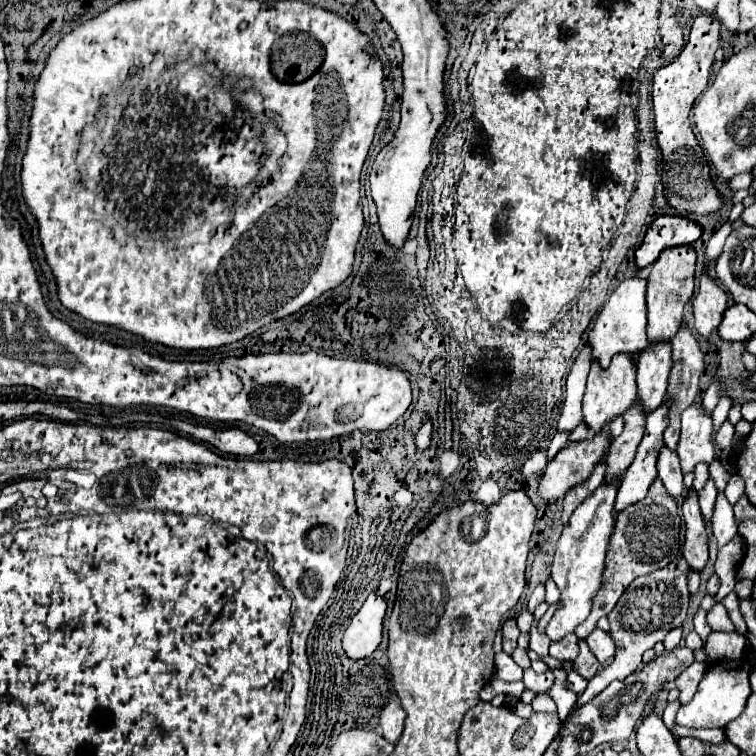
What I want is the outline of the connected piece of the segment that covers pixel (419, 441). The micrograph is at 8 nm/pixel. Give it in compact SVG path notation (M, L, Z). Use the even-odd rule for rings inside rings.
M426 419L424 425L422 425L422 429L416 435L416 447L418 449L426 449L430 445L430 439L432 439L432 421Z

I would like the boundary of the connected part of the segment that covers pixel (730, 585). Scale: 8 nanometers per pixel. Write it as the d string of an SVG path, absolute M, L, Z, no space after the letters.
M734 535L730 543L726 543L720 553L718 553L718 559L716 559L716 575L720 577L722 585L718 589L718 593L714 595L718 601L722 601L736 585L734 577L736 577L736 571L738 567L742 565L742 559L744 559L744 553L746 553L746 543L740 535Z

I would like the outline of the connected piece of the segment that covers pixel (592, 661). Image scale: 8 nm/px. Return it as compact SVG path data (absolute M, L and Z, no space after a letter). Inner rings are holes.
M580 643L580 655L572 661L572 671L576 671L578 675L582 675L584 679L592 679L598 673L598 659L592 655L592 651L588 649L586 643Z

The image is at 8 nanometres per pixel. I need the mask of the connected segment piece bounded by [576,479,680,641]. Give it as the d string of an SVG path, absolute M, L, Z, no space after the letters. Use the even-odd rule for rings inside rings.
M656 479L648 491L648 497L626 511L622 511L616 517L616 527L610 537L610 547L606 553L606 571L602 573L602 589L592 597L592 611L586 621L580 623L576 629L578 639L586 639L594 629L600 617L606 617L624 589L640 575L652 573L656 569L666 567L670 561L678 557L680 545L678 545L678 535L680 535L680 515L678 515L678 505L676 501L668 495L660 479Z

